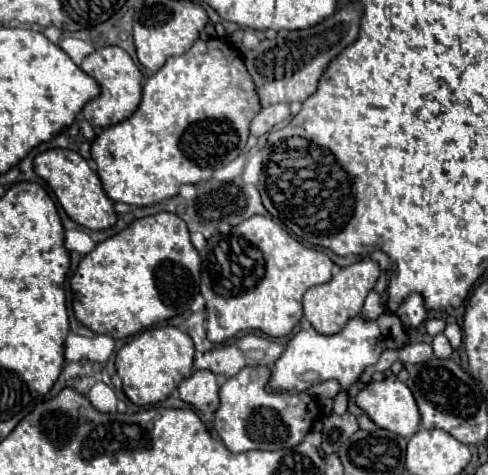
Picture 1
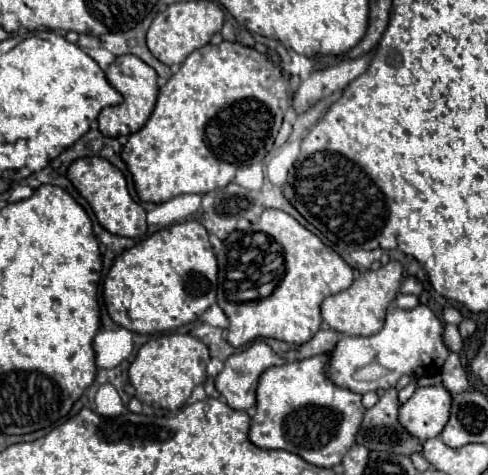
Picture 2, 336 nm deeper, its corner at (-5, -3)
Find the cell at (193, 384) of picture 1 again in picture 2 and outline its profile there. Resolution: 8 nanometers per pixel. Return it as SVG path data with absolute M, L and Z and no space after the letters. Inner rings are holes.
M253 342L247 350L225 360L225 368L215 376L215 388L233 410L247 410L255 404L255 388L261 372L283 362L265 342Z

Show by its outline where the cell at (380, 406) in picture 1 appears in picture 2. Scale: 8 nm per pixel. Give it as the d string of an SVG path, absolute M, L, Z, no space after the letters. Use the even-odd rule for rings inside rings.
M443 386L417 388L415 394L399 406L399 424L419 442L441 434L449 420L451 394Z

